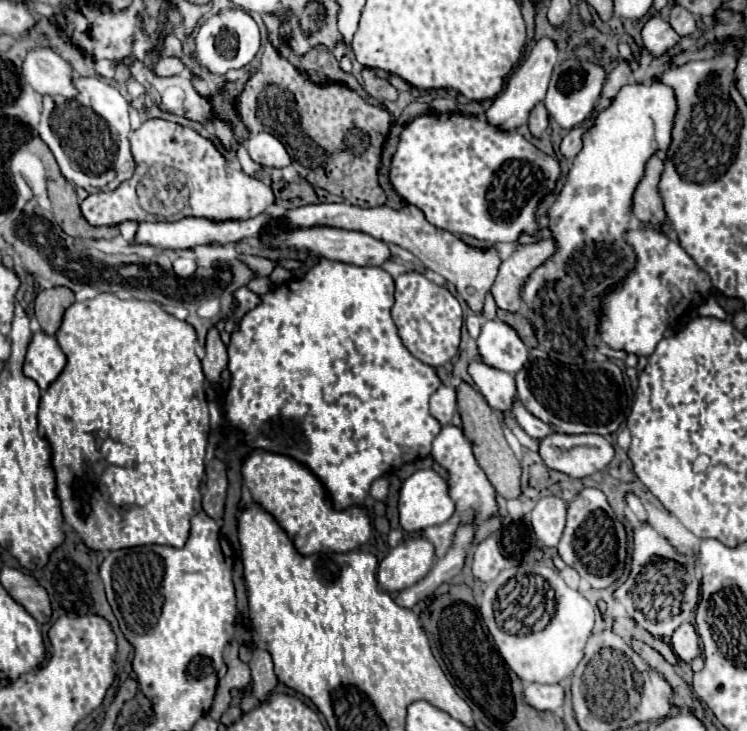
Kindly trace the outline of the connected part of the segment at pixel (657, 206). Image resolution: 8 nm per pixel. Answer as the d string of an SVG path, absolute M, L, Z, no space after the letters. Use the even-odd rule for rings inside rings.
M654 154L646 162L646 172L644 172L642 180L638 182L638 188L636 188L634 196L632 196L632 214L640 222L662 224L666 220L662 200L656 198L660 172L662 172L662 160Z

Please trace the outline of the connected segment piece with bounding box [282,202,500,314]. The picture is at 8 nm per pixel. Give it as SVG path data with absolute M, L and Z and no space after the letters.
M344 202L342 204L310 204L310 206L288 210L282 216L282 224L290 226L290 228L294 228L294 226L306 228L306 226L316 226L316 224L318 226L334 226L334 228L344 228L344 230L366 232L366 234L374 236L376 240L382 240L388 244L398 244L406 250L410 250L414 256L418 256L418 260L424 266L432 268L434 272L444 276L444 280L454 284L458 288L458 294L468 302L468 306L476 314L480 314L484 296L486 296L486 292L490 292L490 288L496 280L498 268L500 268L500 254L496 248L482 252L482 250L466 246L462 240L458 240L450 232L428 224L424 214L416 206L404 206L402 210L392 210L388 206L358 208L358 206L350 206Z

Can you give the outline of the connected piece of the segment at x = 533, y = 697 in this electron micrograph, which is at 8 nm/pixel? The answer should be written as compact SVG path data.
M526 684L524 698L536 710L556 712L564 704L564 688L560 684Z

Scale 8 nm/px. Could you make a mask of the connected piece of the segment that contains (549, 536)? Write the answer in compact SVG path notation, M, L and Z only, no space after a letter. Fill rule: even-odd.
M558 496L540 498L532 510L532 528L540 542L546 546L558 546L564 524L566 524L568 504Z

